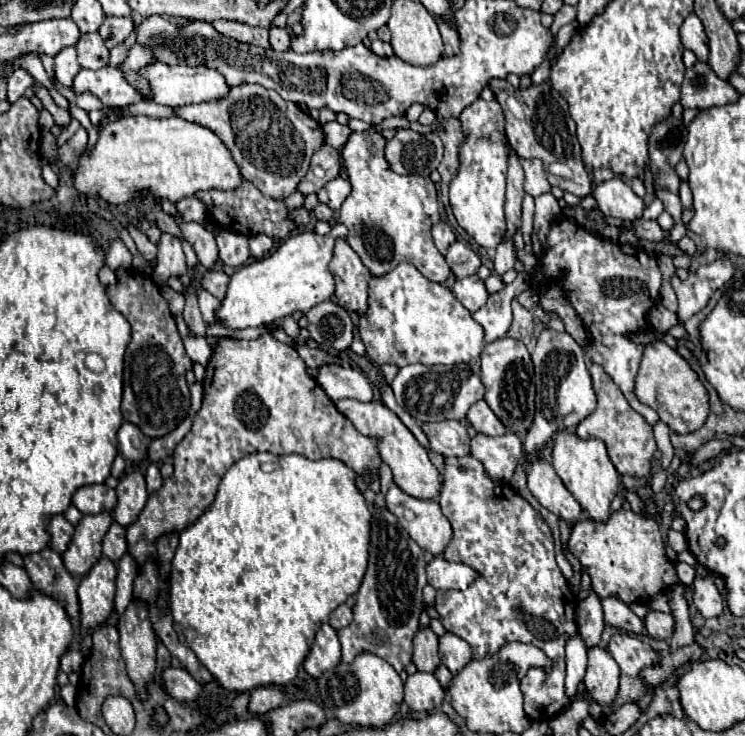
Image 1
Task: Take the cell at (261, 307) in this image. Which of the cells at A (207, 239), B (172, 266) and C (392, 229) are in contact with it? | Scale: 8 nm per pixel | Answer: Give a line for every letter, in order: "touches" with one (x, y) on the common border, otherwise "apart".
A: apart
B: apart
C: touches (346, 227)

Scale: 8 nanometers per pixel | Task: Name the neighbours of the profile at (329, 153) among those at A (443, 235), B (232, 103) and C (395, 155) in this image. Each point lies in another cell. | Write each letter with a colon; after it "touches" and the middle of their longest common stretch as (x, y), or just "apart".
A: apart
B: touches (308, 167)
C: apart

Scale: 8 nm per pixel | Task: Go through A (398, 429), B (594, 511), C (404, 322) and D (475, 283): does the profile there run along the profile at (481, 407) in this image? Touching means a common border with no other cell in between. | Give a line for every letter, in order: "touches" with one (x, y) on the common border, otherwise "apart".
A: apart
B: apart
C: apart
D: apart

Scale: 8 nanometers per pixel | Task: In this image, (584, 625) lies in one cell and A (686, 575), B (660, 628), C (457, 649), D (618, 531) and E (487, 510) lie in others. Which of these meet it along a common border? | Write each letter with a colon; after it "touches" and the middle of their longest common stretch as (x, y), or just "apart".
A: apart
B: apart
C: apart
D: touches (597, 594)
E: touches (575, 616)

